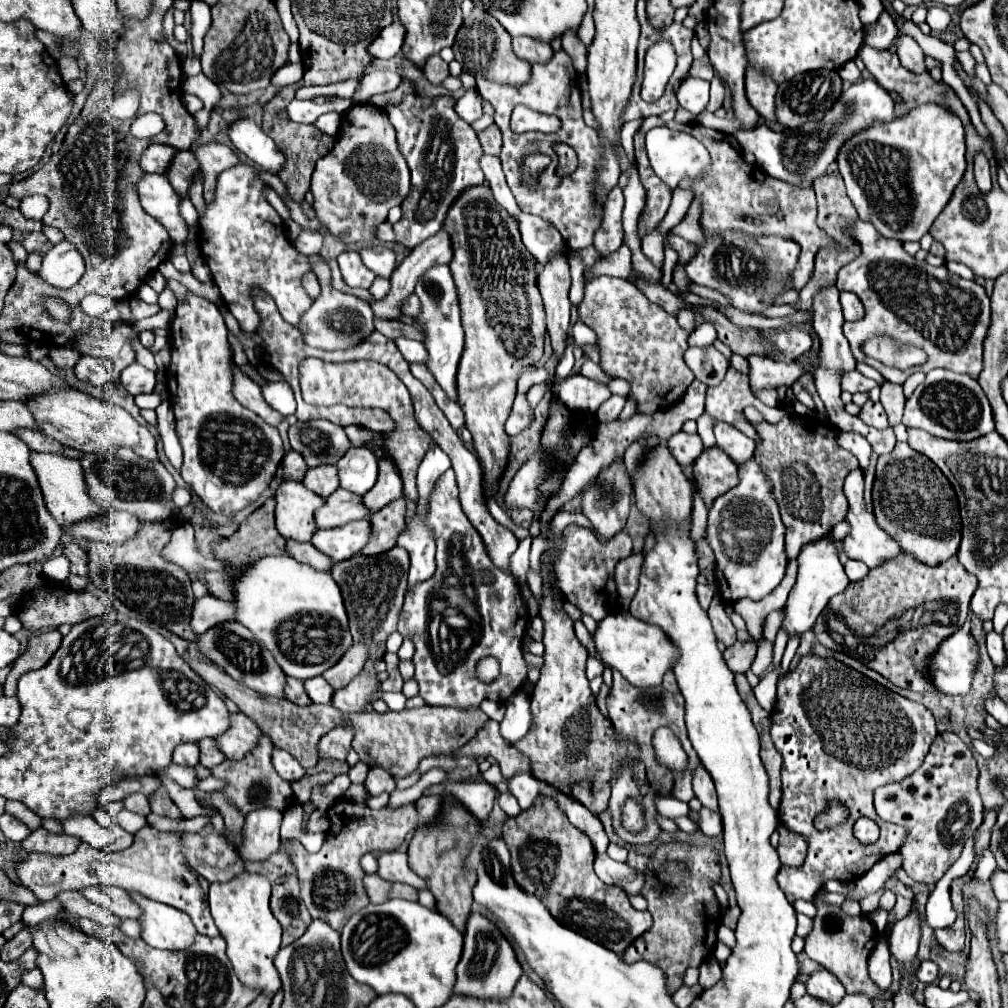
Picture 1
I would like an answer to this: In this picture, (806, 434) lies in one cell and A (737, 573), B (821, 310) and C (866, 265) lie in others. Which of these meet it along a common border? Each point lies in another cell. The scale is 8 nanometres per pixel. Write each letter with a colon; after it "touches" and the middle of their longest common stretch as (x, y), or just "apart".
A: touches (776, 502)
B: touches (833, 425)
C: apart

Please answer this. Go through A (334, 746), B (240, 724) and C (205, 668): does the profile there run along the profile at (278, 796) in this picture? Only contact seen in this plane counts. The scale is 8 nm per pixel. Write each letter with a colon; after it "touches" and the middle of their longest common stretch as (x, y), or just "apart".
A: apart
B: touches (248, 753)
C: touches (269, 739)

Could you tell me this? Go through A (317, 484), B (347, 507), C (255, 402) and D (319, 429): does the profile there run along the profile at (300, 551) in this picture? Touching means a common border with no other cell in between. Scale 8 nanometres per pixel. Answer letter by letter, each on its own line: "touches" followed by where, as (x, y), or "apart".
A: apart
B: apart
C: apart
D: apart

